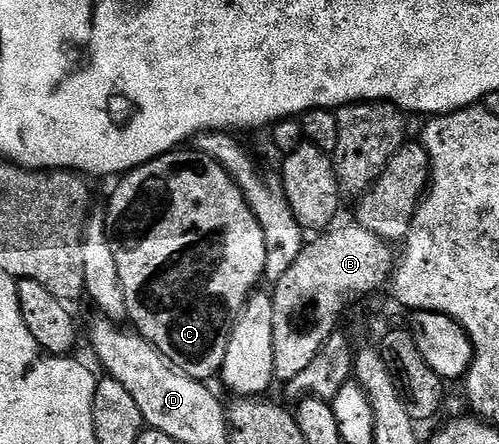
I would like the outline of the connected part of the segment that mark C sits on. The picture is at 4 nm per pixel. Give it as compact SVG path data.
M175 148L168 154L153 158L143 166L137 166L121 179L122 182L114 190L110 198L110 218L112 223L112 241L116 247L116 266L120 268L120 280L126 293L126 311L129 321L134 321L137 333L154 343L162 353L166 353L175 362L179 370L199 380L210 380L217 375L224 364L224 356L228 356L228 344L232 340L234 325L246 309L250 295L259 289L266 277L265 261L268 260L265 228L258 222L253 208L246 197L243 187L212 155L203 154L197 148Z

